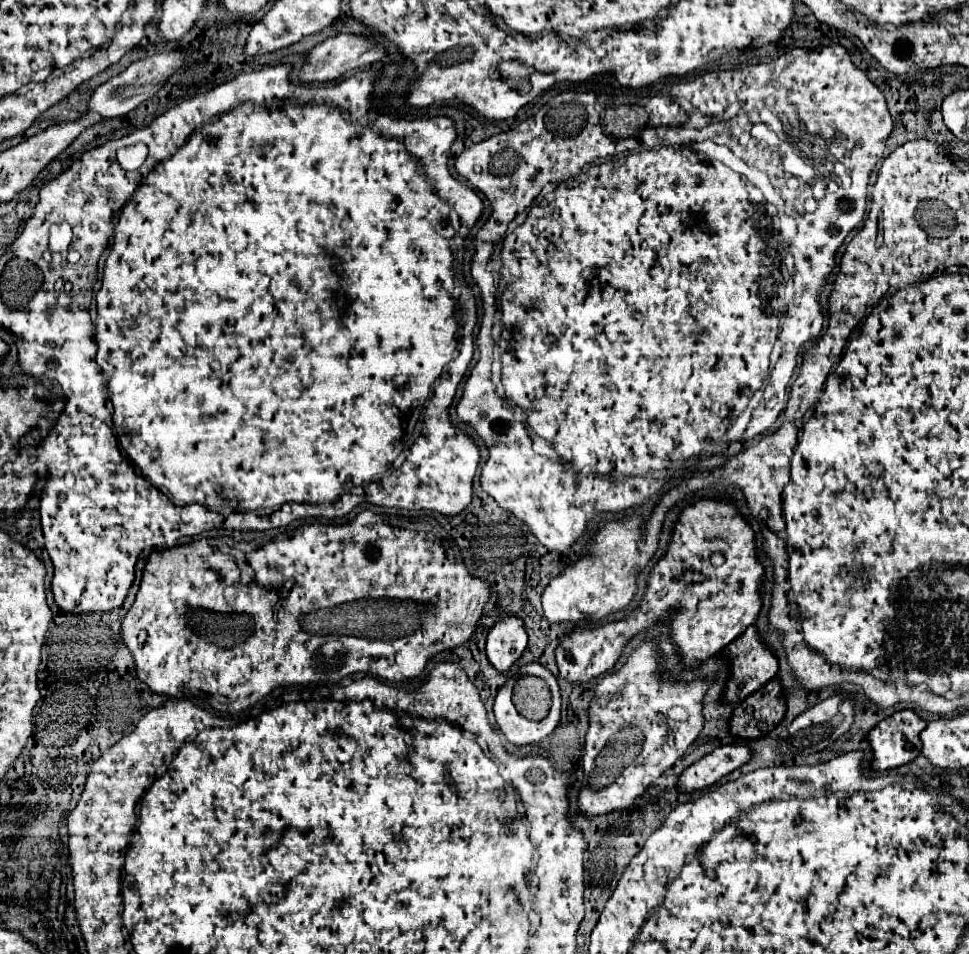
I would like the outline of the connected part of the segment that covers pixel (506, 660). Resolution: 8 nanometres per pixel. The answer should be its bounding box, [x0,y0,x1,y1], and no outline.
[487,617,527,673]

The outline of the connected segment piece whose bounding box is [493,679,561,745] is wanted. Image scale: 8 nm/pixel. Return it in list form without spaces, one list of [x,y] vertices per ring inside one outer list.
[[[509,679],[509,683],[505,687],[501,687],[497,697],[495,697],[493,713],[495,713],[495,719],[497,719],[499,731],[513,745],[529,745],[529,743],[543,741],[559,725],[559,719],[561,719],[561,699],[559,699],[559,695],[557,693],[553,695],[553,705],[551,705],[547,719],[535,723],[535,721],[523,719],[523,715],[519,715],[519,711],[515,709],[515,705],[511,701],[513,687],[515,687],[515,679]]]

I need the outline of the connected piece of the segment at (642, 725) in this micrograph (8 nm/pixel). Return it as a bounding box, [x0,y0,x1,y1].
[577,641,705,819]

